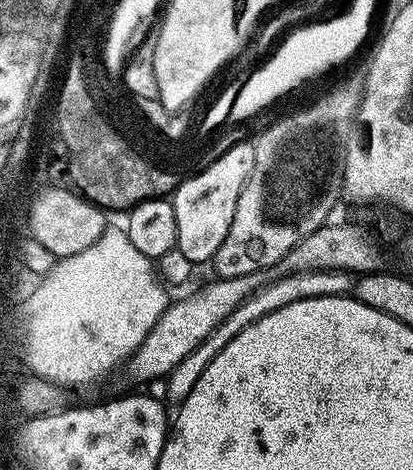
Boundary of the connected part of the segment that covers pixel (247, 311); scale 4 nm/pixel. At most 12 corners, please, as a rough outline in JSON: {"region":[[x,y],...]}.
{"region":[[306,271],[266,283],[165,379],[183,402],[233,336],[297,300],[344,295],[344,271]]}

